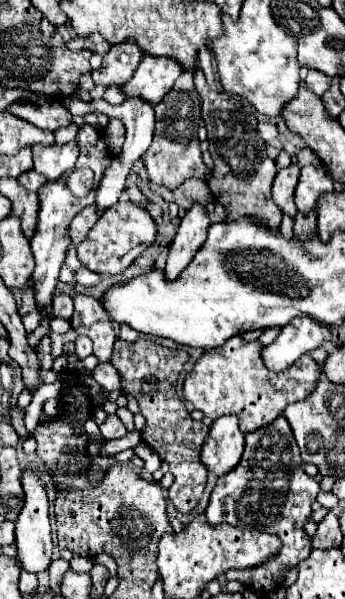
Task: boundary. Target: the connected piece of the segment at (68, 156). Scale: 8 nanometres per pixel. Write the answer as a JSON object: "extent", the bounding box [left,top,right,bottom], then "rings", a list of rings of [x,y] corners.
{"extent":[34,140,78,180],"rings":[[[76,140],[68,144],[52,144],[42,146],[34,144],[34,170],[44,174],[48,180],[58,180],[66,172],[70,172],[78,160],[78,144]]]}

